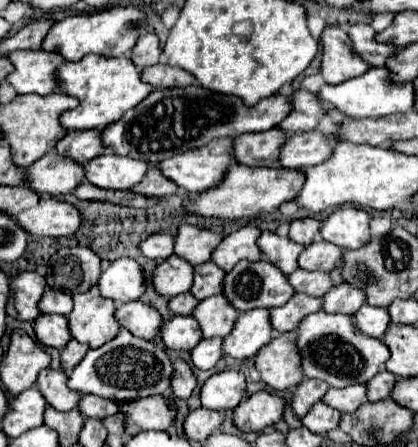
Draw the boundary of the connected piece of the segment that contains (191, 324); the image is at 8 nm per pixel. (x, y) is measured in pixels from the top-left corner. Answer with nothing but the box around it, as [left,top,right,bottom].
[160,315,202,351]

